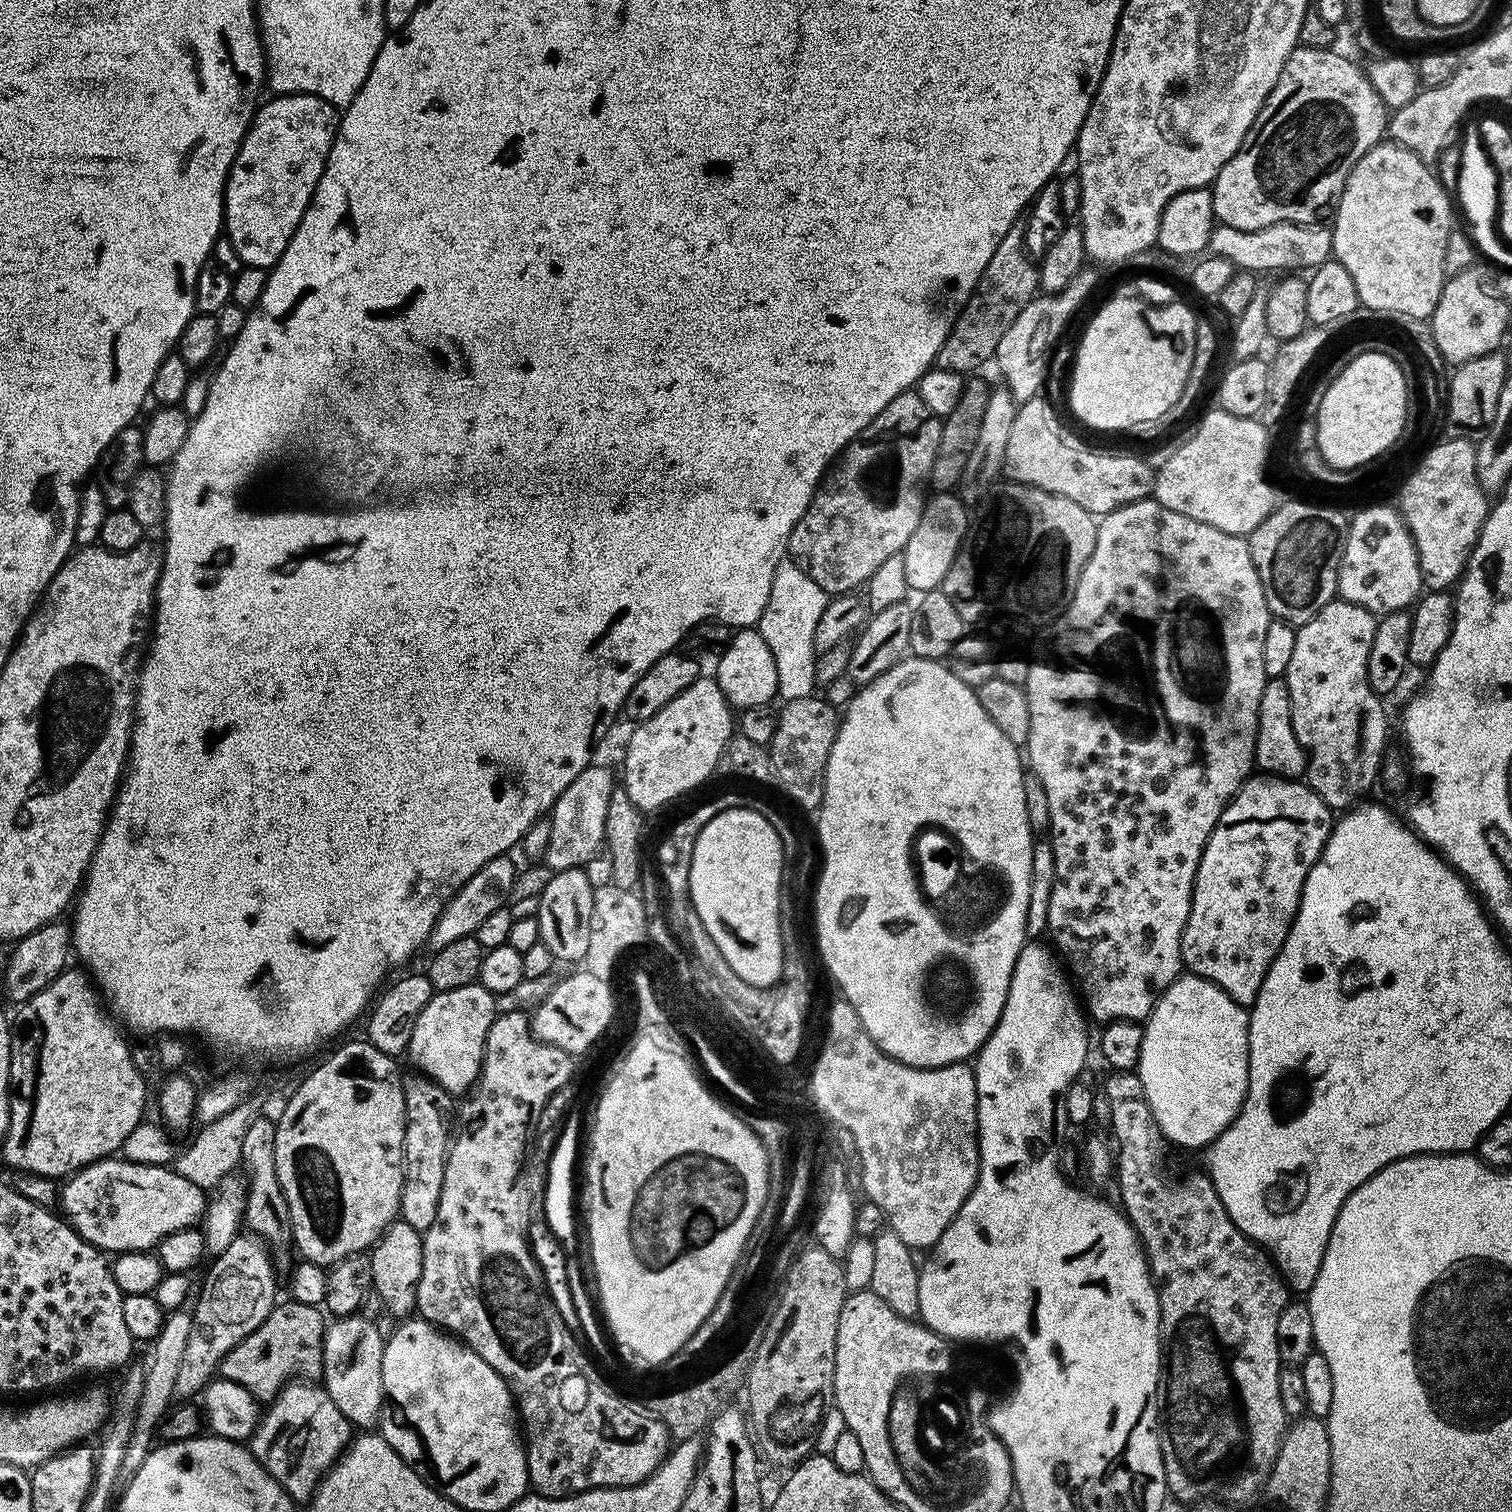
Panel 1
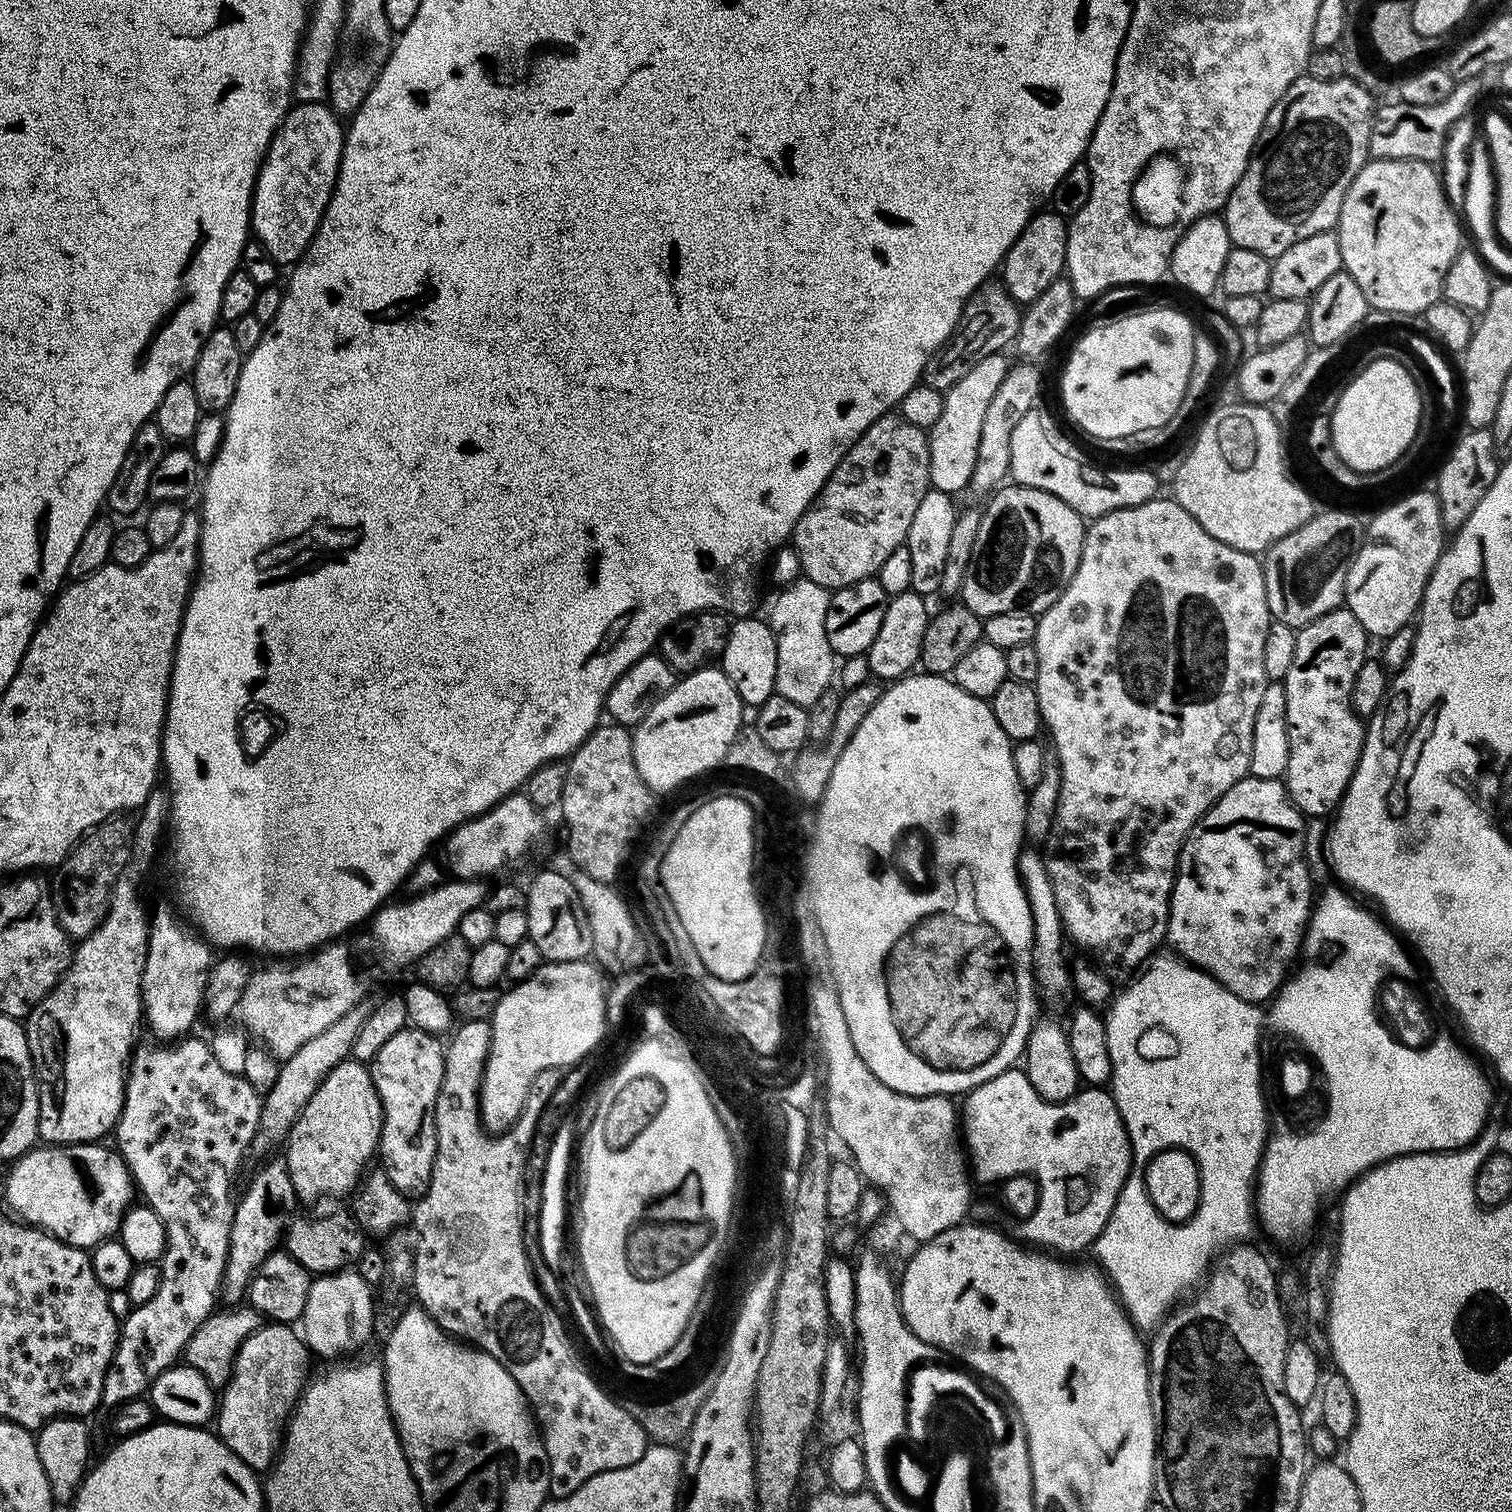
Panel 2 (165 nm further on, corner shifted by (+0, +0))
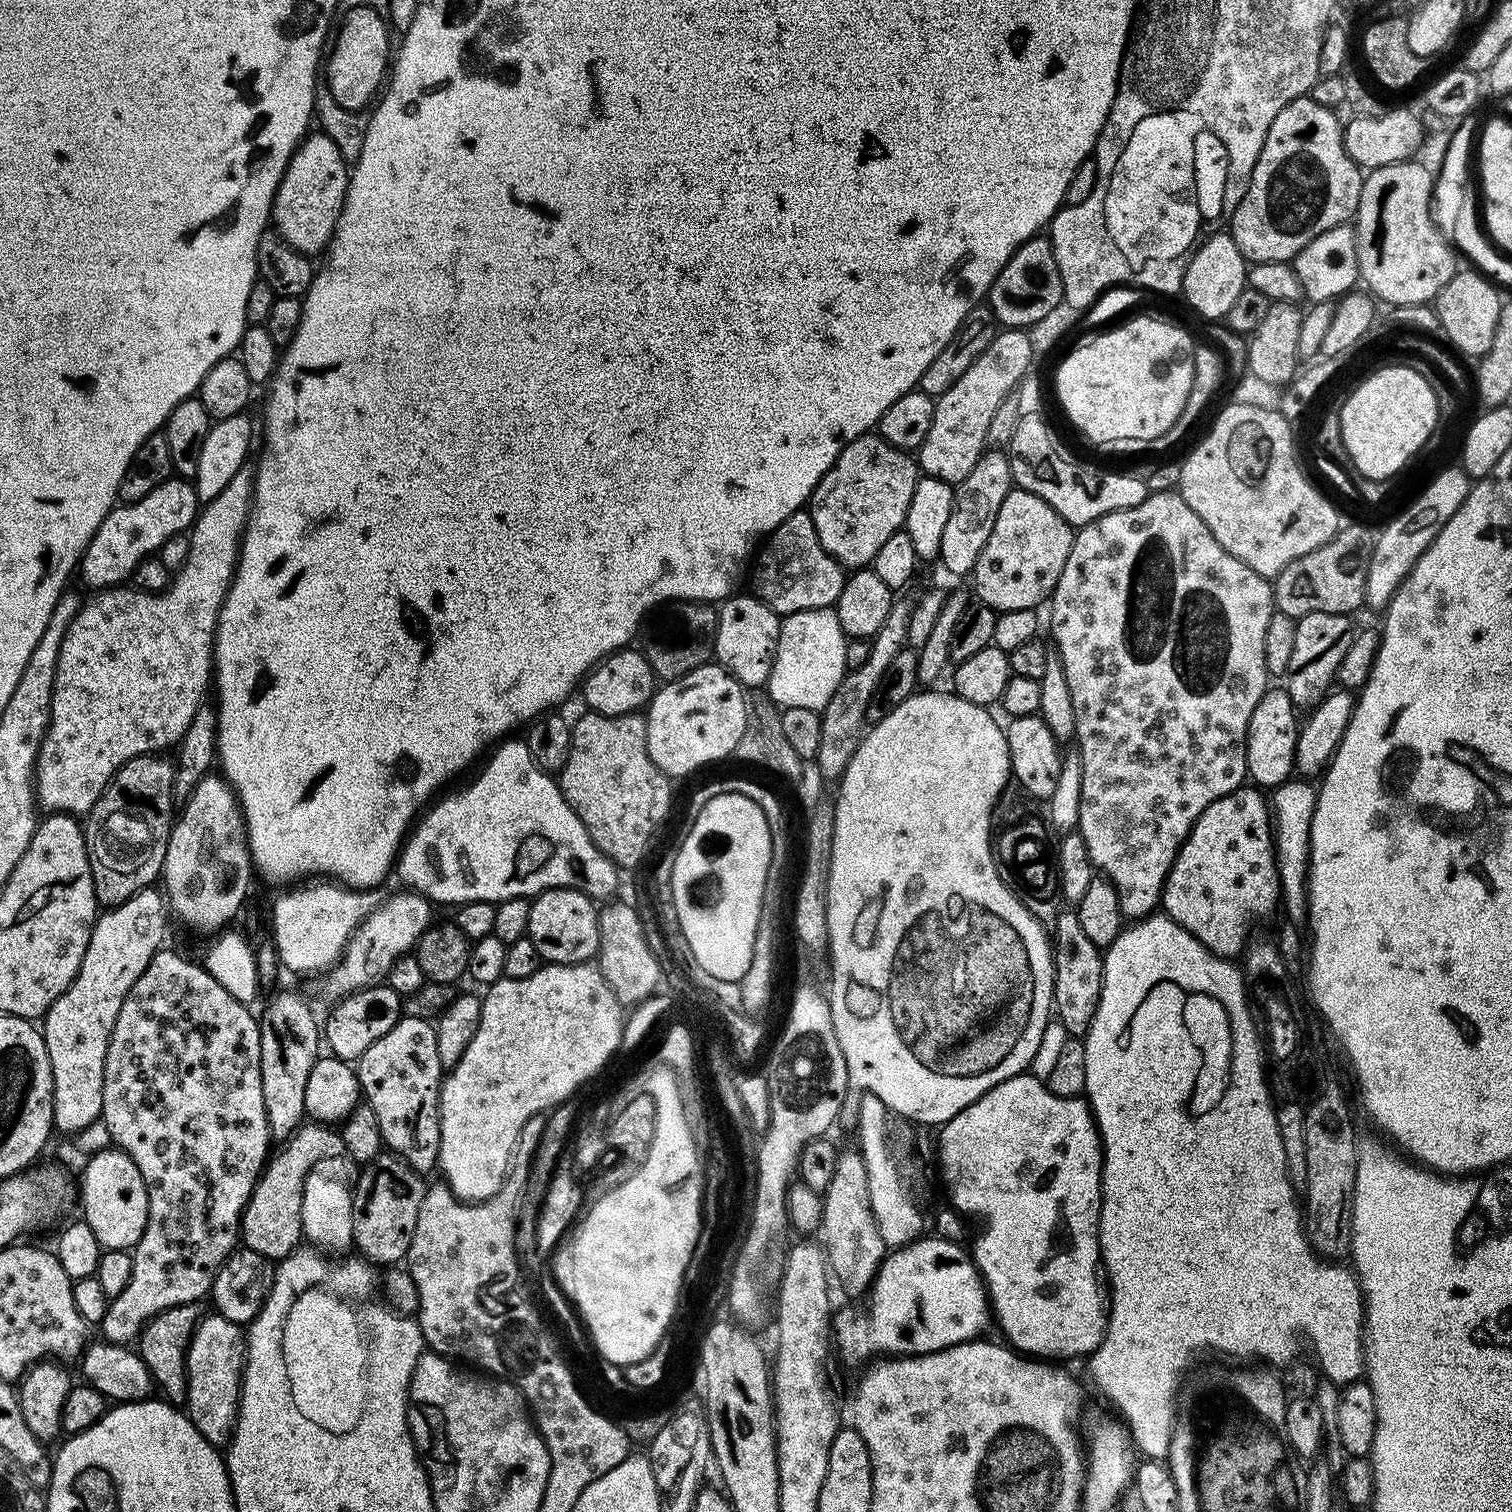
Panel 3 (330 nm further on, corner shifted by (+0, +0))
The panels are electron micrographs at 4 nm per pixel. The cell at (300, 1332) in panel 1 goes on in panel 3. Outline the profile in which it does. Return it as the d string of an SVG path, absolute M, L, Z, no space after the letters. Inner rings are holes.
M203 1303L183 1304L168 1308L160 1312L152 1320L144 1325L138 1337L138 1351L142 1362L148 1368L152 1376L152 1383L157 1389L160 1388L165 1397L172 1402L180 1402L188 1394L188 1361L186 1353L188 1343L196 1333L196 1328L206 1315ZM140 1344L140 1345L139 1345ZM180 1400L180 1401L176 1401Z

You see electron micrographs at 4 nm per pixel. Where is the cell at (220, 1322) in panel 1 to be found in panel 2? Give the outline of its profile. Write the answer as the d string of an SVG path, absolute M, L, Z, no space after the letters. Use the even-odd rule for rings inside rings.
M287 1159L268 1160L252 1176L252 1181L244 1188L244 1193L239 1193L234 1210L234 1222L230 1226L230 1246L228 1247L228 1257L224 1267L224 1276L220 1279L219 1295L223 1303L228 1306L236 1306L247 1297L248 1284L252 1281L252 1276L260 1268L260 1263L271 1254L277 1251L279 1242L286 1232L286 1225L290 1219L292 1207L297 1207L296 1191L294 1182L290 1182L290 1170L288 1169Z

